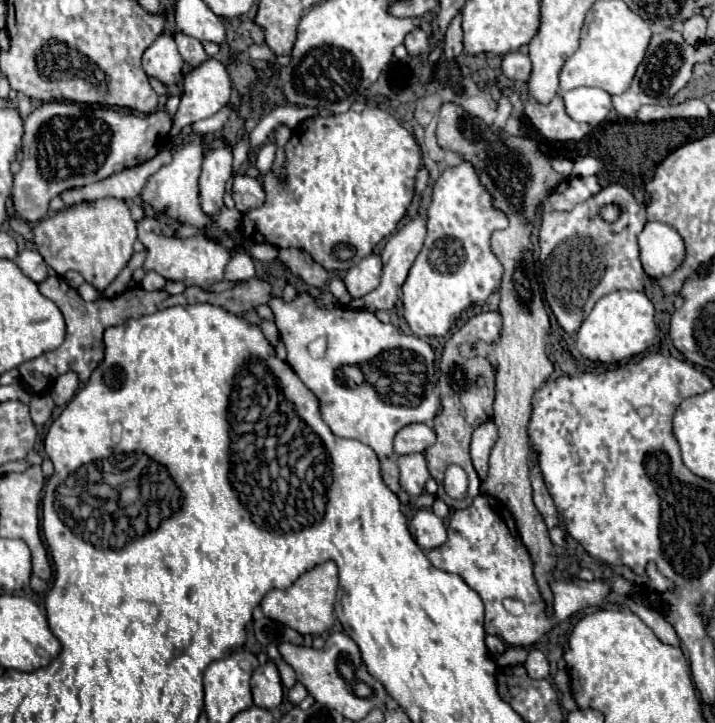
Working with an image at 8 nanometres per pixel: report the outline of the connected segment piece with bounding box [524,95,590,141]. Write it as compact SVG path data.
M556 95L548 105L528 101L524 113L532 125L552 141L580 141L590 131L588 123L578 123L566 113L560 95Z

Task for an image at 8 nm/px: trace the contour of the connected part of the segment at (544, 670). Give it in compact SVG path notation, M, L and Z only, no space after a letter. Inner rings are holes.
M532 649L530 651L528 659L524 661L524 667L526 667L526 673L528 673L530 679L546 679L548 673L550 673L548 659L540 649Z

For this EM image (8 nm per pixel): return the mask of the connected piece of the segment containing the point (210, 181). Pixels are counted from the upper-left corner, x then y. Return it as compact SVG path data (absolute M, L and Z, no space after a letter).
M214 139L210 153L204 157L200 175L200 203L202 211L210 217L218 215L224 207L224 187L232 177L232 151L222 139Z

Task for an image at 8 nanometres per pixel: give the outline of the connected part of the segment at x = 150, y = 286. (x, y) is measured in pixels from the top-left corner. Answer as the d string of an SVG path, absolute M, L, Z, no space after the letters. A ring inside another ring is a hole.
M148 271L140 281L140 287L146 291L158 291L158 289L164 289L164 285L166 285L166 279L154 271Z

